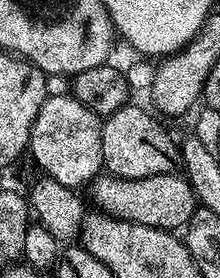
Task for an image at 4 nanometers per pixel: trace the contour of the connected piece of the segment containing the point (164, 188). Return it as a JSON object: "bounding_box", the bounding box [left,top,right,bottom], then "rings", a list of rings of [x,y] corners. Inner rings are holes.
{"bounding_box":[95,173,198,233],"rings":[[[104,173],[95,180],[95,187],[96,201],[101,210],[129,219],[132,223],[160,227],[163,231],[173,233],[187,228],[198,206],[194,189],[180,173],[155,175],[145,179],[120,179],[116,175]]]}

